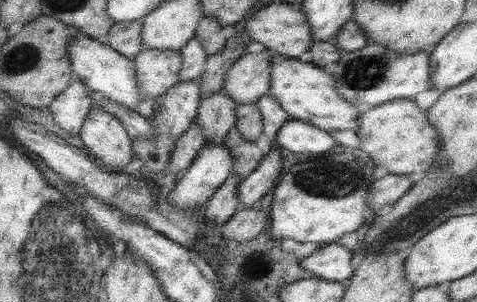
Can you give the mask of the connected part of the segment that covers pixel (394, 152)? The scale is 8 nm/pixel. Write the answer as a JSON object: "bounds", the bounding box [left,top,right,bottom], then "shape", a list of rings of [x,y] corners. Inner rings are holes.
{"bounds":[355,99,438,176],"shape":[[[394,99],[393,101],[376,105],[362,112],[358,116],[358,128],[355,134],[359,139],[360,150],[363,150],[372,159],[373,166],[383,166],[387,174],[420,176],[430,168],[436,155],[438,139],[436,129],[428,123],[425,110],[420,109],[413,99]]]}

